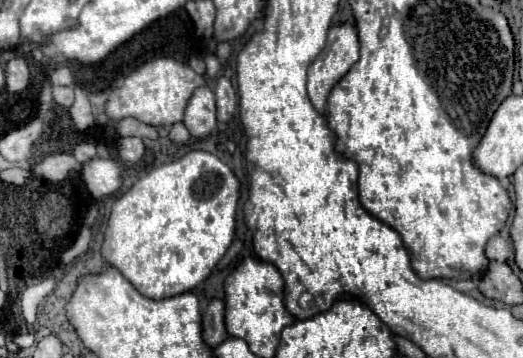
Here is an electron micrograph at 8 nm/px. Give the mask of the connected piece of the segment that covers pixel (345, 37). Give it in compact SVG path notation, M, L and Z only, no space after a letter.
M348 22L328 30L324 50L308 68L308 96L318 112L324 112L332 86L358 62L358 34Z

